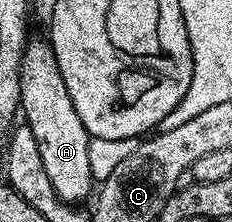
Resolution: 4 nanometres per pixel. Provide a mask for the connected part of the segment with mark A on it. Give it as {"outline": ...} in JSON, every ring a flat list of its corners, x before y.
{"outline":[[28,38,27,48,21,57,21,93,19,105,25,125,37,137,37,149,41,149,41,165,45,165,45,173,49,177,49,185,61,197,63,203,82,204,82,199,93,191,93,180,89,173,89,141,85,125,81,125,81,117,77,117,77,109,73,109,73,97,69,97,69,89,65,89,65,77,61,77,61,65,57,65,57,57,53,53,50,42,46,38]]}

